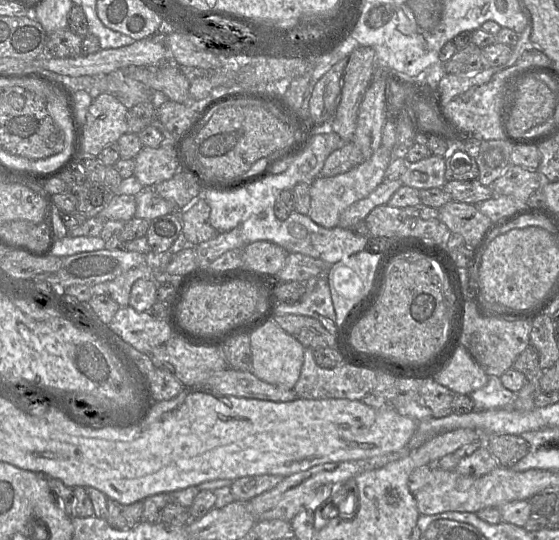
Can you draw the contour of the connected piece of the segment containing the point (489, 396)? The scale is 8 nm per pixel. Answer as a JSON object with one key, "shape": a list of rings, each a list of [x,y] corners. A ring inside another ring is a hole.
{"shape":[[[488,376],[487,383],[469,395],[473,401],[473,410],[486,410],[510,407],[515,393],[503,386],[500,377]]]}

